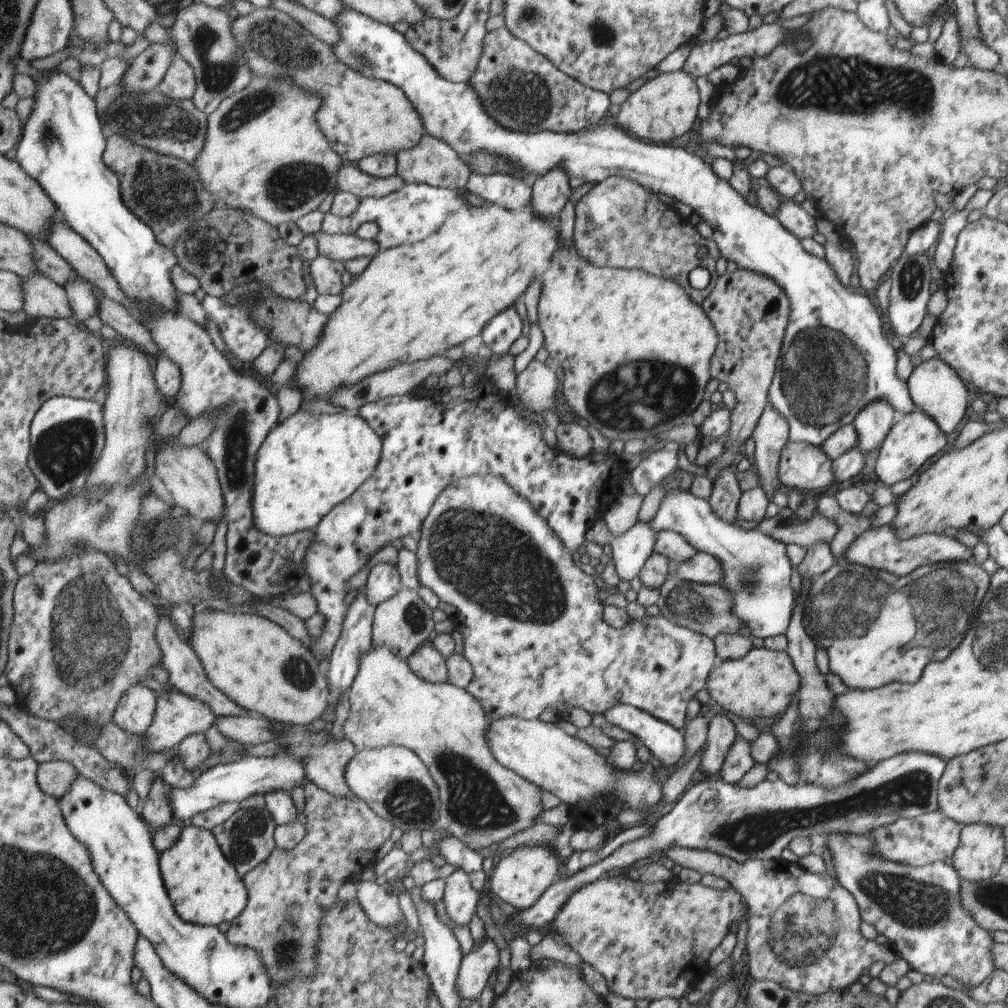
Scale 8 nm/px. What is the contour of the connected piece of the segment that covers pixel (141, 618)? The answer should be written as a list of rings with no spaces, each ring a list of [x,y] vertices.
[[[87,547],[84,551],[71,555],[70,557],[59,558],[58,561],[42,560],[36,564],[35,570],[31,574],[26,574],[19,579],[14,592],[14,624],[10,636],[10,660],[6,668],[6,676],[11,688],[15,691],[17,701],[31,714],[46,720],[53,720],[57,723],[67,717],[79,717],[86,723],[95,723],[102,728],[109,721],[113,720],[114,712],[118,707],[119,700],[129,690],[139,684],[143,676],[149,674],[149,668],[156,666],[163,668],[163,653],[156,639],[156,628],[160,619],[158,608],[142,594],[133,588],[129,578],[119,574],[115,564],[111,562],[111,557],[105,555],[103,551],[95,547]]]

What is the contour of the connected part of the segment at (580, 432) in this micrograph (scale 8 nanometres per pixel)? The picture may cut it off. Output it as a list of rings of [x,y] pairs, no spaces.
[[[559,423],[554,430],[556,447],[570,457],[580,459],[592,452],[592,440],[589,433],[577,423]]]

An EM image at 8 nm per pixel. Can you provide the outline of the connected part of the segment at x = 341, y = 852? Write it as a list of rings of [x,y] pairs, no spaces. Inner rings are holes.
[[[313,781],[307,782],[304,791],[306,835],[296,848],[276,848],[267,860],[250,870],[243,878],[249,892],[245,910],[232,923],[226,937],[232,945],[254,948],[262,954],[273,986],[286,983],[297,975],[316,975],[316,958],[323,915],[339,900],[337,892],[345,880],[358,870],[371,864],[378,847],[389,838],[391,823],[383,820],[361,799],[342,799],[319,788]]]

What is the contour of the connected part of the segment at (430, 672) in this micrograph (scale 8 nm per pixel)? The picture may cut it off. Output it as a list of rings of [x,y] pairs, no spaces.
[[[429,643],[419,645],[405,661],[424,681],[445,683],[448,680],[444,658]]]

